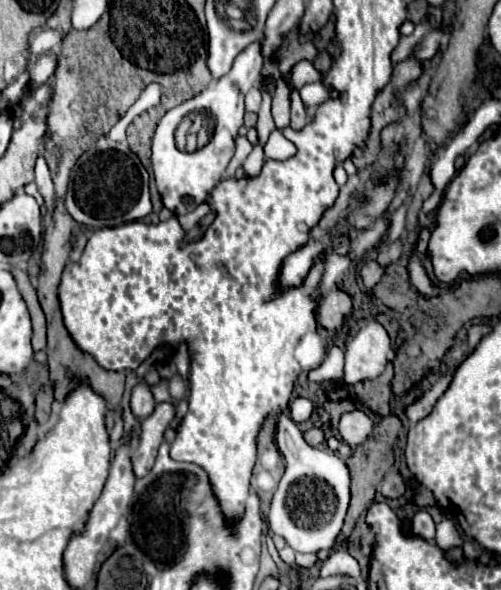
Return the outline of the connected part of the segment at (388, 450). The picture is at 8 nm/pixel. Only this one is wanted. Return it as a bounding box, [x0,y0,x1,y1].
[340,414,402,540]

